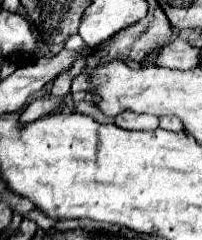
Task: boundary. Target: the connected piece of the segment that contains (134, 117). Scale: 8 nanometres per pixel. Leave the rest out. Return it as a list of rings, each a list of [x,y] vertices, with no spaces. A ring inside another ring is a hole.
[[[121,112],[121,114],[117,114],[117,126],[125,128],[125,130],[155,130],[159,126],[159,118],[153,114]]]

